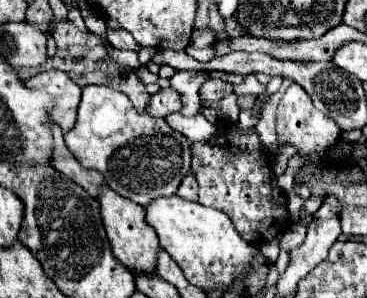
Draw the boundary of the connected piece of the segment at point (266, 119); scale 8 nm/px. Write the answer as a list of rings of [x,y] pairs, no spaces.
[[[285,78],[281,87],[276,93],[271,95],[264,106],[264,111],[255,126],[257,134],[261,139],[264,149],[269,153],[274,153],[278,149],[276,133],[276,109],[285,93],[286,89],[293,83],[289,78]]]

